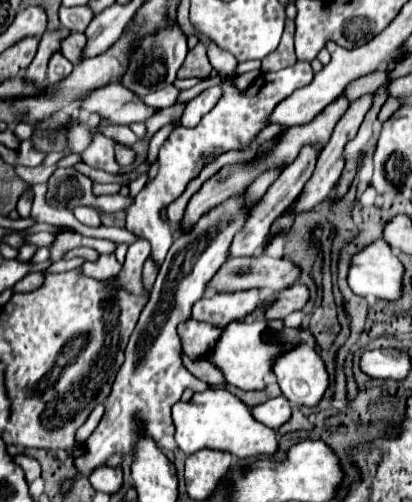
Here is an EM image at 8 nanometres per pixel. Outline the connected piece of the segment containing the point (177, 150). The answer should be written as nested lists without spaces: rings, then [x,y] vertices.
[[[213,42],[209,44],[207,54],[209,54],[211,66],[221,76],[221,88],[223,88],[221,100],[215,104],[215,108],[209,114],[205,114],[201,118],[201,122],[195,128],[181,126],[171,132],[171,136],[163,142],[163,146],[159,150],[157,176],[147,180],[145,188],[135,196],[135,202],[127,208],[127,226],[125,228],[131,230],[133,234],[137,234],[139,238],[145,238],[151,242],[151,258],[157,266],[163,264],[163,260],[173,244],[171,228],[167,224],[163,224],[163,220],[159,218],[159,210],[183,194],[189,180],[193,180],[199,174],[199,170],[209,162],[209,156],[219,156],[227,150],[239,150],[241,146],[251,142],[251,138],[265,126],[265,118],[269,116],[271,108],[275,108],[275,104],[279,104],[279,100],[287,98],[293,90],[307,86],[313,78],[311,64],[297,62],[295,66],[289,66],[279,72],[261,72],[259,78],[255,80],[255,84],[241,90],[233,84],[237,60],[229,52],[223,52],[221,48],[217,48]]]

